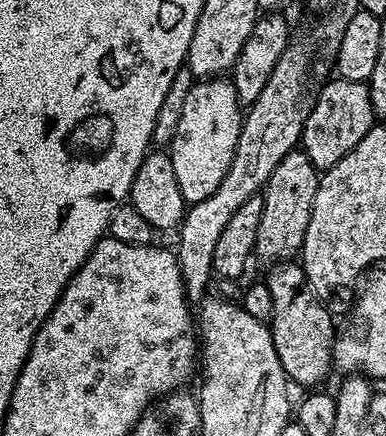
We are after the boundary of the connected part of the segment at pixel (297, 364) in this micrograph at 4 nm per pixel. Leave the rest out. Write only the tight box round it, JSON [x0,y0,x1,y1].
[266,263,333,387]

